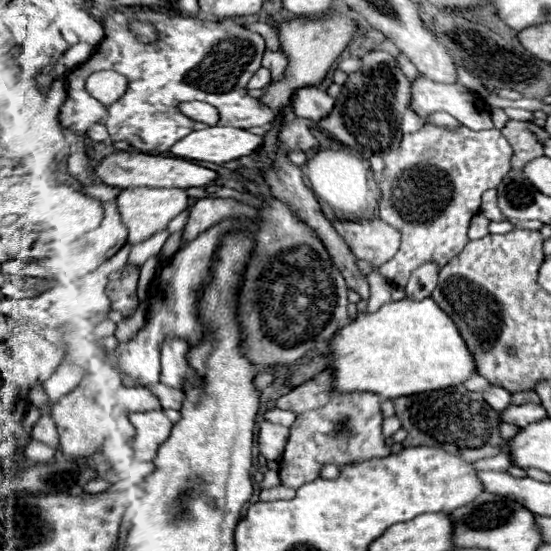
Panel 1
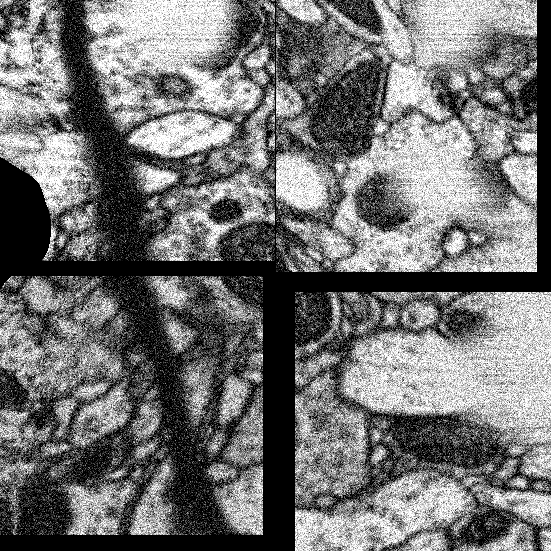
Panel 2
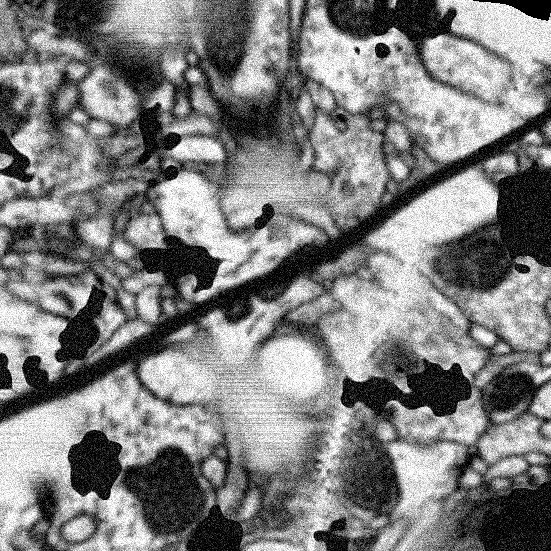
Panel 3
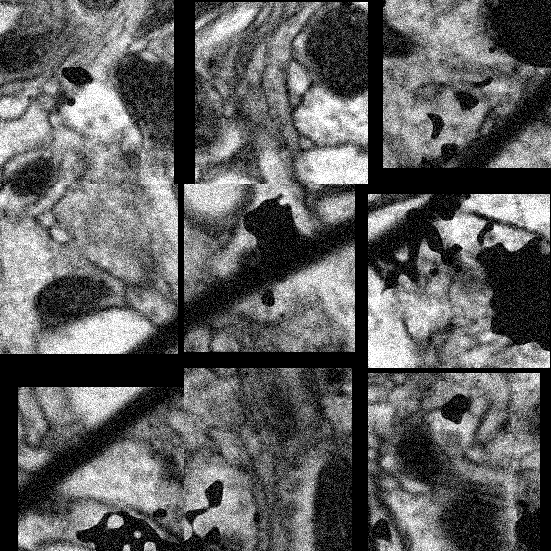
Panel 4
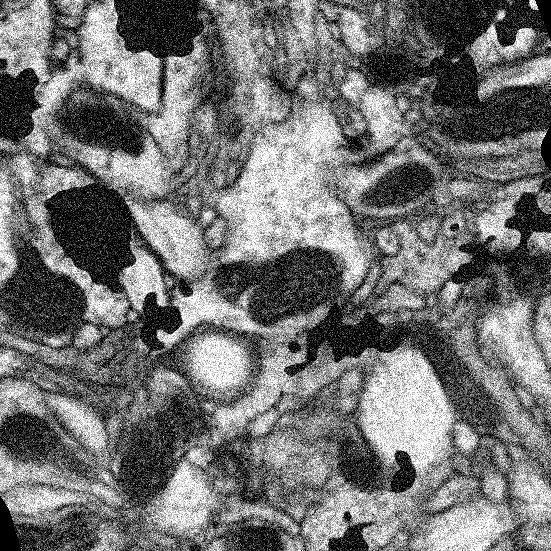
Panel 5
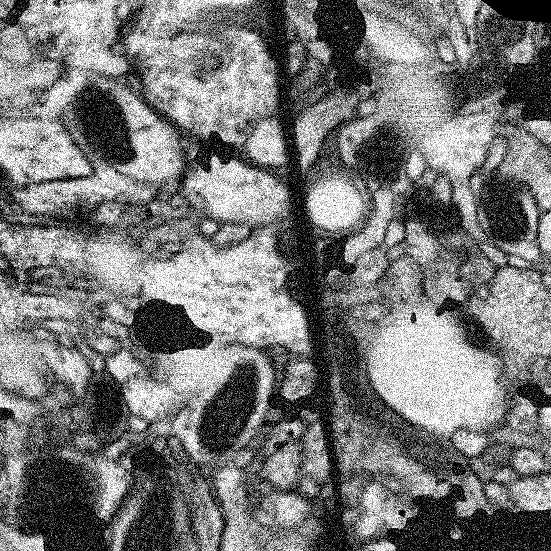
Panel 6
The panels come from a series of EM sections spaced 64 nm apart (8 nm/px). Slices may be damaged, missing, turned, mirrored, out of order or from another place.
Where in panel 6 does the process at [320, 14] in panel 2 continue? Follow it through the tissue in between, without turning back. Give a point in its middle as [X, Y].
[387, 40]

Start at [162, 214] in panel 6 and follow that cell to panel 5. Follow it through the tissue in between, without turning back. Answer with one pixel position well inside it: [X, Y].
[194, 202]

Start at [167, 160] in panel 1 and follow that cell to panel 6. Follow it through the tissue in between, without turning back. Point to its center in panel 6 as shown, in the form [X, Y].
[222, 191]

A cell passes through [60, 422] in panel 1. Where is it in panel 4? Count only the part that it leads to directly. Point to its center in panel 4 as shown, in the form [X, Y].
[454, 432]

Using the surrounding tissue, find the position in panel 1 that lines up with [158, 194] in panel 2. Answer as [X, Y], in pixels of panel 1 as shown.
[211, 189]

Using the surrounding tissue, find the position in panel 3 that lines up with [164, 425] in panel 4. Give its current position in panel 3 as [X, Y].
[409, 165]

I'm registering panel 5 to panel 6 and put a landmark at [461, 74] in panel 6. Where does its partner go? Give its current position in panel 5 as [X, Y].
[123, 489]

